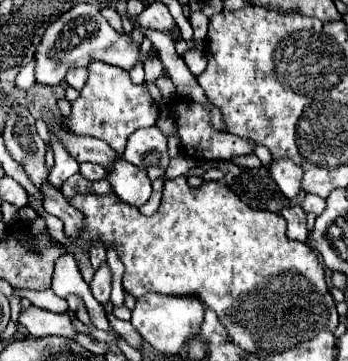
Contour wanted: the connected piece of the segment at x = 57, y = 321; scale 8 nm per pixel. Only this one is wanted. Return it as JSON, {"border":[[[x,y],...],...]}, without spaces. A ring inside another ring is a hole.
{"border":[[[34,305],[20,313],[18,323],[22,323],[32,337],[50,337],[50,335],[74,337],[76,335],[76,329],[72,327],[72,321],[66,313],[52,313]]]}

